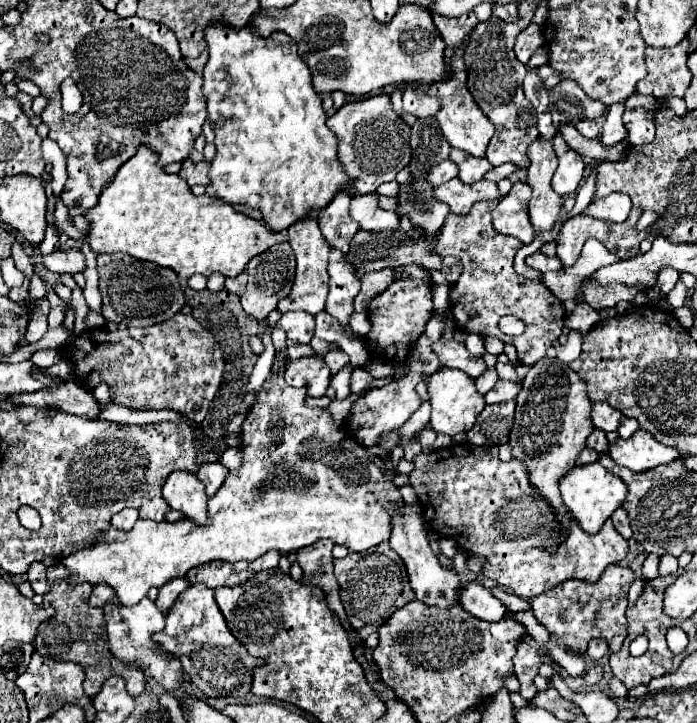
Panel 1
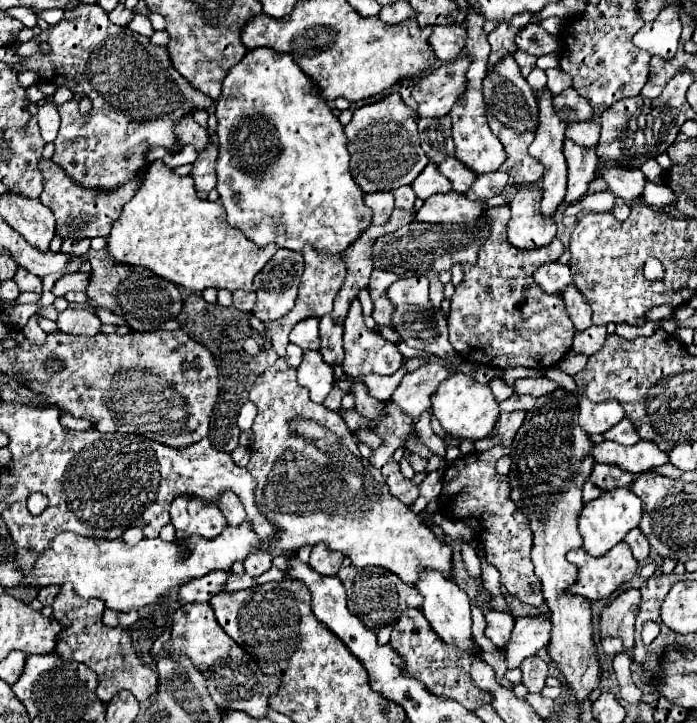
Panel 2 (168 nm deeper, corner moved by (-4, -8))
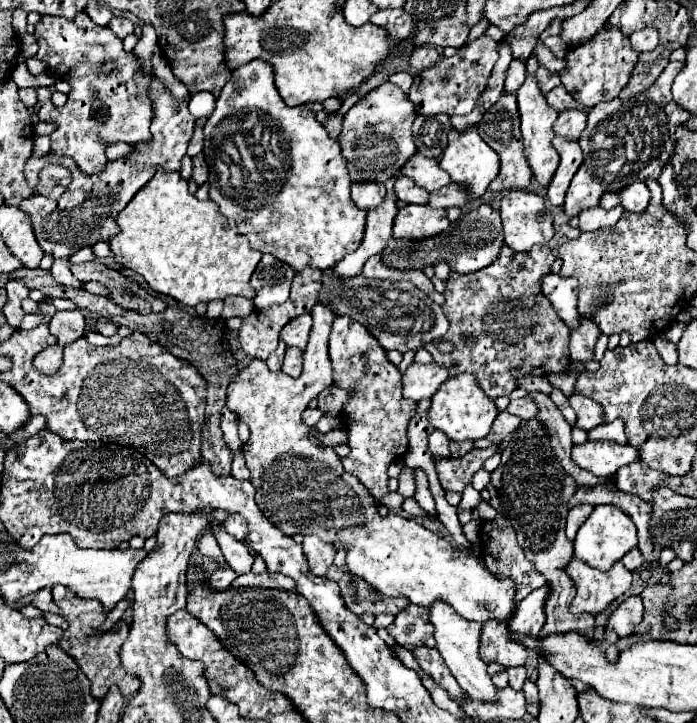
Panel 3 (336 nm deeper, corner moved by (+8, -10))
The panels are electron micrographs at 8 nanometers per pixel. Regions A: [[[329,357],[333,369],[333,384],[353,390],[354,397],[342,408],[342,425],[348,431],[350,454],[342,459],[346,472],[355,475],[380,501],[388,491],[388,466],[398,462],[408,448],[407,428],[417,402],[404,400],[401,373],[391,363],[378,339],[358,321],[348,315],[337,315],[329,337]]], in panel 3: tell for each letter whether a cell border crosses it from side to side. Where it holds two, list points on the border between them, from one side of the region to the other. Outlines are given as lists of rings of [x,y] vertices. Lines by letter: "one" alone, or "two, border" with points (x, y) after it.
A: one

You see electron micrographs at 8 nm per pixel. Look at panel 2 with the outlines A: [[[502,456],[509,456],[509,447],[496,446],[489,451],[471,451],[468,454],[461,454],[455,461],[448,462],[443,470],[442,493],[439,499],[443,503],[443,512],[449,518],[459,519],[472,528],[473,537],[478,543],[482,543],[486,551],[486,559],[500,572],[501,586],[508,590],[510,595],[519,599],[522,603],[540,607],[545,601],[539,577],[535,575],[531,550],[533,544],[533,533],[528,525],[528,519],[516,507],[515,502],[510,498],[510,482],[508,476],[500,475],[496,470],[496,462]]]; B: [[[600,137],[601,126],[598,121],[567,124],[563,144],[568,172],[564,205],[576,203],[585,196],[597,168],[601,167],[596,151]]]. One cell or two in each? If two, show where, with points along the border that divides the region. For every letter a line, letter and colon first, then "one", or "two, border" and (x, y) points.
A: one
B: two, border (565, 138), (567, 137), (582, 146), (593, 146), (595, 148)

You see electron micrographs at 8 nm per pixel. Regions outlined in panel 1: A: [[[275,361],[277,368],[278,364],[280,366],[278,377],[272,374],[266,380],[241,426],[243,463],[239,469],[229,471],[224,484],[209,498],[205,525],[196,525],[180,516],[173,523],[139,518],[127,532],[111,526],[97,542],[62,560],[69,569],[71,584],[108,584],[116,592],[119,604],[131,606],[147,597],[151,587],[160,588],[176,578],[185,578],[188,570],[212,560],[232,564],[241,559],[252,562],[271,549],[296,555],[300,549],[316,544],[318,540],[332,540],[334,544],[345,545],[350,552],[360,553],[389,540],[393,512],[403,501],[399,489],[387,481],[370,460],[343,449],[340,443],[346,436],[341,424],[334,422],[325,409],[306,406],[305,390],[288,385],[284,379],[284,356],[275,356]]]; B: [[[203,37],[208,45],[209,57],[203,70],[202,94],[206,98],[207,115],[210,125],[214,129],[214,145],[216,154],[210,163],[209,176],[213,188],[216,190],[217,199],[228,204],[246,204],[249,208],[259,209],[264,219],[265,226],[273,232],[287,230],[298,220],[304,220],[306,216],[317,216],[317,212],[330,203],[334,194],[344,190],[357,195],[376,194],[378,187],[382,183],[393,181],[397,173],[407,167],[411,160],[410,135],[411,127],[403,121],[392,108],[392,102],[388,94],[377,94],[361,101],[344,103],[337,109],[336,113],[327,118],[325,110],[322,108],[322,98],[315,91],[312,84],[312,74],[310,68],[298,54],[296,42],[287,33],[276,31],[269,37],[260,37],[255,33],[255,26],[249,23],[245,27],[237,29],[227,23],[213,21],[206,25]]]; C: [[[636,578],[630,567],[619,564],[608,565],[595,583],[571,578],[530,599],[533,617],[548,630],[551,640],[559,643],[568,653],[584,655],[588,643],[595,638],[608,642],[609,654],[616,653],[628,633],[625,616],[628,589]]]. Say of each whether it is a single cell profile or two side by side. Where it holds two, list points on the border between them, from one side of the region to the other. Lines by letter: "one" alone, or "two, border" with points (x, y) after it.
A: one
B: two, border (327, 118), (325, 124), (337, 139), (337, 161), (347, 176), (347, 183), (352, 192)
C: one

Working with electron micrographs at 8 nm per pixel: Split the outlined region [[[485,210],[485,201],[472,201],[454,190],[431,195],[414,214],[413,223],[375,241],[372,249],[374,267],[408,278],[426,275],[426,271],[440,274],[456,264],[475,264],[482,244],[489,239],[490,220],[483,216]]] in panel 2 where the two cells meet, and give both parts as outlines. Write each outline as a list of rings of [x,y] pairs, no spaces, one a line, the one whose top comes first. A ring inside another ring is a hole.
[[[453,190],[447,194],[431,195],[424,200],[422,208],[414,214],[414,221],[430,224],[468,223],[483,216],[485,210],[485,201],[472,201],[465,194]]]
[[[480,216],[468,223],[423,223],[404,225],[395,233],[379,237],[373,244],[373,264],[376,269],[391,271],[408,278],[426,275],[426,271],[447,271],[456,264],[475,264],[482,244],[489,239],[490,220]]]

